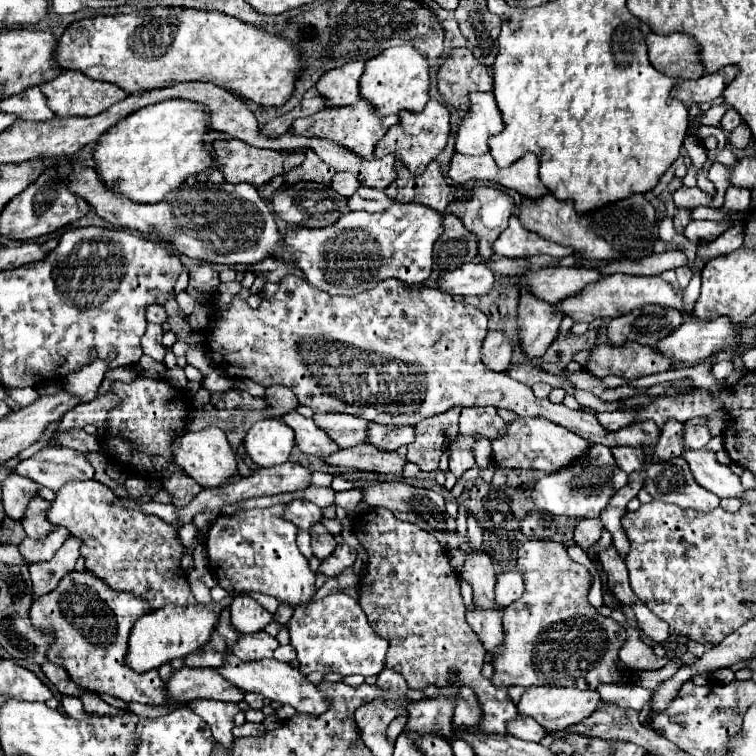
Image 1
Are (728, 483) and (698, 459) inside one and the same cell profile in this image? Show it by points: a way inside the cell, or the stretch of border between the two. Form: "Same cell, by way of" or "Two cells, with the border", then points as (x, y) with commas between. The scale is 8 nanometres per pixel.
Same cell, by way of (714, 470)

